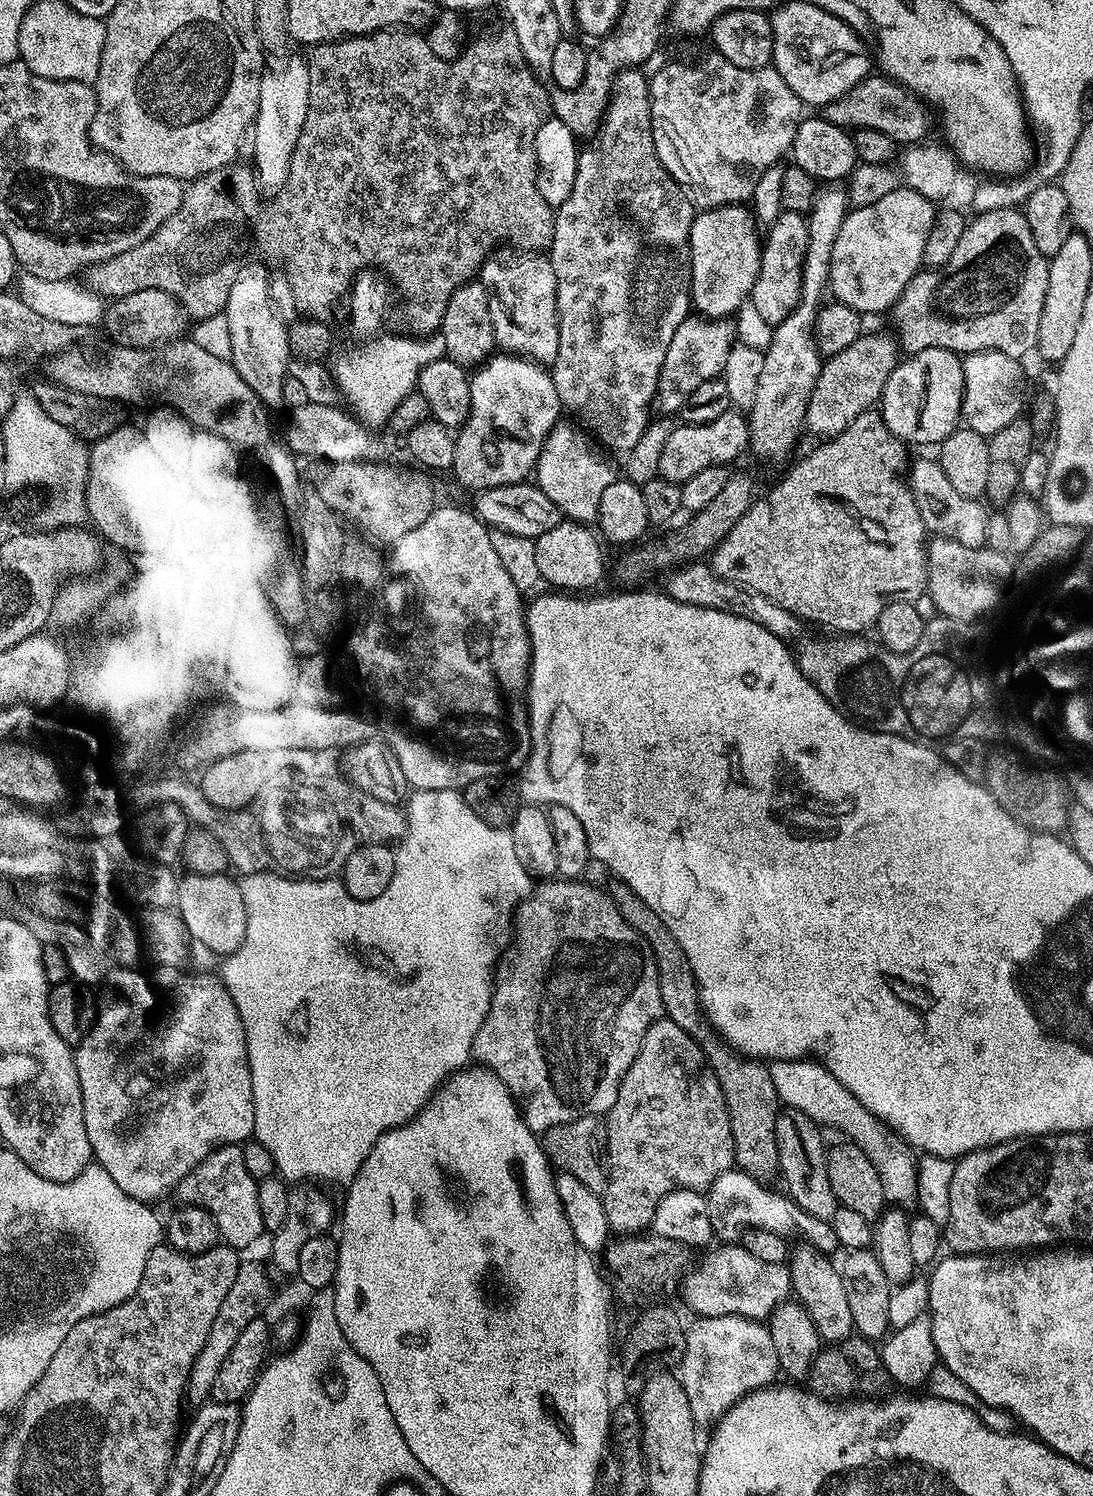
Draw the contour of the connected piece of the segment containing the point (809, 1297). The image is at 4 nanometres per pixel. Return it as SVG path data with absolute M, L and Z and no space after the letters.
M800 1242L791 1249L786 1267L792 1274L792 1292L804 1305L808 1317L814 1322L821 1341L835 1342L853 1335L850 1306L846 1302L846 1286L842 1282L837 1265L832 1265L827 1255L807 1242Z

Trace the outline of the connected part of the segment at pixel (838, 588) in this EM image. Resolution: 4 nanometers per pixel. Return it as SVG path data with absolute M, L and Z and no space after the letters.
M869 410L858 414L842 434L825 439L809 456L804 456L764 497L753 499L751 506L734 522L731 530L720 539L710 552L710 567L716 575L726 578L735 584L741 584L752 592L770 598L778 606L790 610L801 621L821 624L824 628L832 628L836 634L864 634L875 625L878 614L890 606L890 602L903 600L916 601L926 592L928 587L928 549L926 547L926 529L922 522L922 514L918 514L918 506L914 502L914 494L908 486L907 479L902 475L909 463L909 449L903 440L899 440L886 426L879 411Z

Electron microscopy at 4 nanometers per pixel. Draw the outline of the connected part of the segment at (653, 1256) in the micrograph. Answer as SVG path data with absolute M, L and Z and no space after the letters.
M624 1234L613 1239L611 1243L603 1249L603 1267L613 1272L620 1279L620 1288L628 1296L636 1296L641 1292L644 1296L652 1296L655 1292L660 1292L663 1288L668 1288L672 1283L679 1281L693 1267L693 1249L682 1242L674 1242L670 1238L662 1238L655 1234Z

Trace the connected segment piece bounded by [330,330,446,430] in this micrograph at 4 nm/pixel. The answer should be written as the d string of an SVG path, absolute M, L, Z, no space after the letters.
M438 330L423 338L411 334L405 337L384 336L369 348L352 348L345 356L337 358L336 365L331 365L330 371L341 397L352 403L351 414L365 428L383 429L398 402L402 402L406 394L417 391L419 372L423 367L446 356L446 338Z

